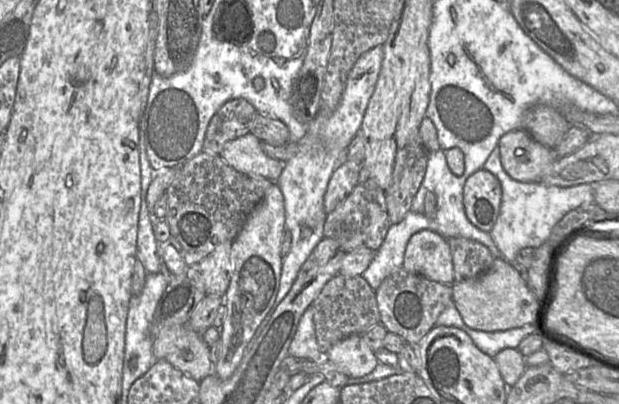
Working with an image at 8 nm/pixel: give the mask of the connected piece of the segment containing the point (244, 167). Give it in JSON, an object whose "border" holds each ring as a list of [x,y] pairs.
{"border":[[[250,132],[227,142],[220,157],[240,173],[271,181],[278,180],[285,164],[267,156],[262,149],[262,142]]]}

